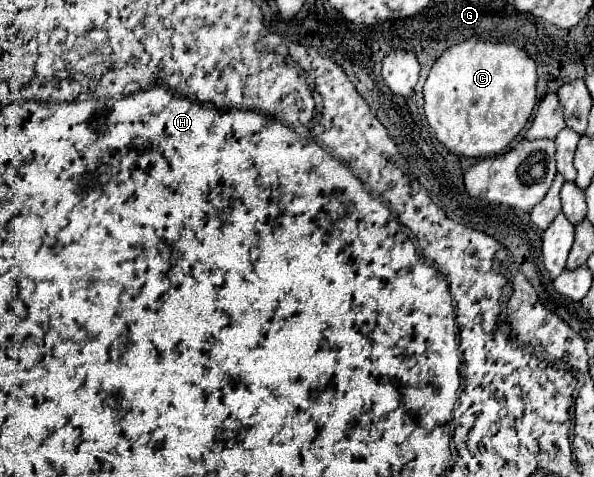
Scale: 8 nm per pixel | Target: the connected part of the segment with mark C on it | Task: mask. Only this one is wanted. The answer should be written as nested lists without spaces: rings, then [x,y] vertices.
[[[473,39],[451,46],[433,64],[423,94],[425,94],[425,116],[433,128],[437,140],[457,156],[467,158],[487,158],[501,154],[513,138],[527,124],[535,106],[535,82],[537,82],[535,62],[517,46],[511,44],[487,44]]]

